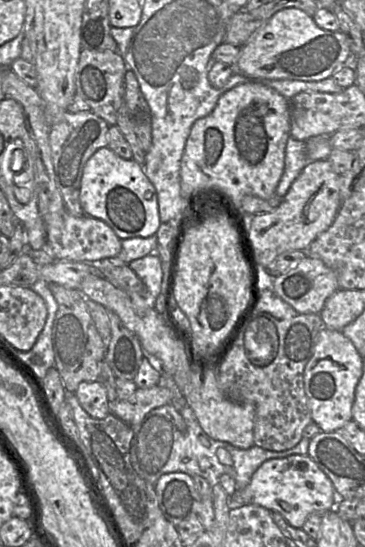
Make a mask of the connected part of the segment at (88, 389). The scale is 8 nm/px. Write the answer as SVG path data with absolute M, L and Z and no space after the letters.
M98 380L81 382L74 392L81 407L93 418L104 419L110 414L110 401L105 383Z

